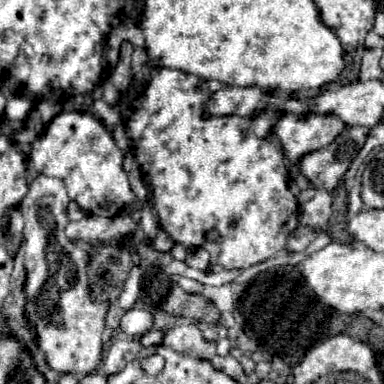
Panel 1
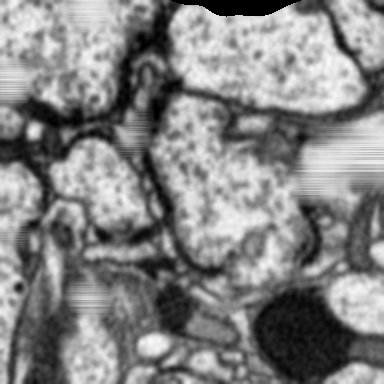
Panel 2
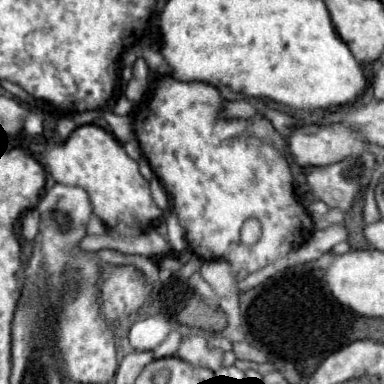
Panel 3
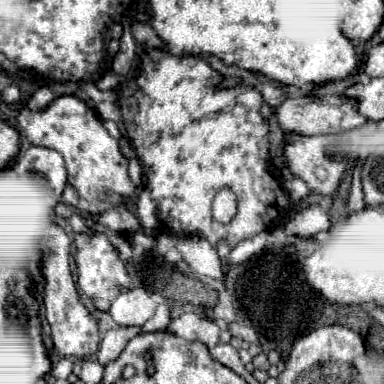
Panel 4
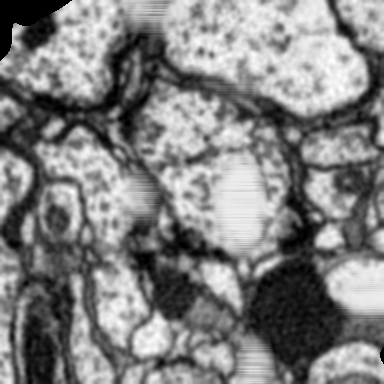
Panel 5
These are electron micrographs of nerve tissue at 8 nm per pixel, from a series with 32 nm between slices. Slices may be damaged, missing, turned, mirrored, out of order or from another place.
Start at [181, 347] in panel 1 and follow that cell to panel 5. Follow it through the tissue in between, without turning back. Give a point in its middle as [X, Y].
[220, 357]

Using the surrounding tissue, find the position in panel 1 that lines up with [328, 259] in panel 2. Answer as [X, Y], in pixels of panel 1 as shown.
[310, 234]

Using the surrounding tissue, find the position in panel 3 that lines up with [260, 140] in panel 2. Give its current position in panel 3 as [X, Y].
[247, 126]

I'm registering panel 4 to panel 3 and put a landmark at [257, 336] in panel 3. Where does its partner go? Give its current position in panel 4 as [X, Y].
[247, 315]

